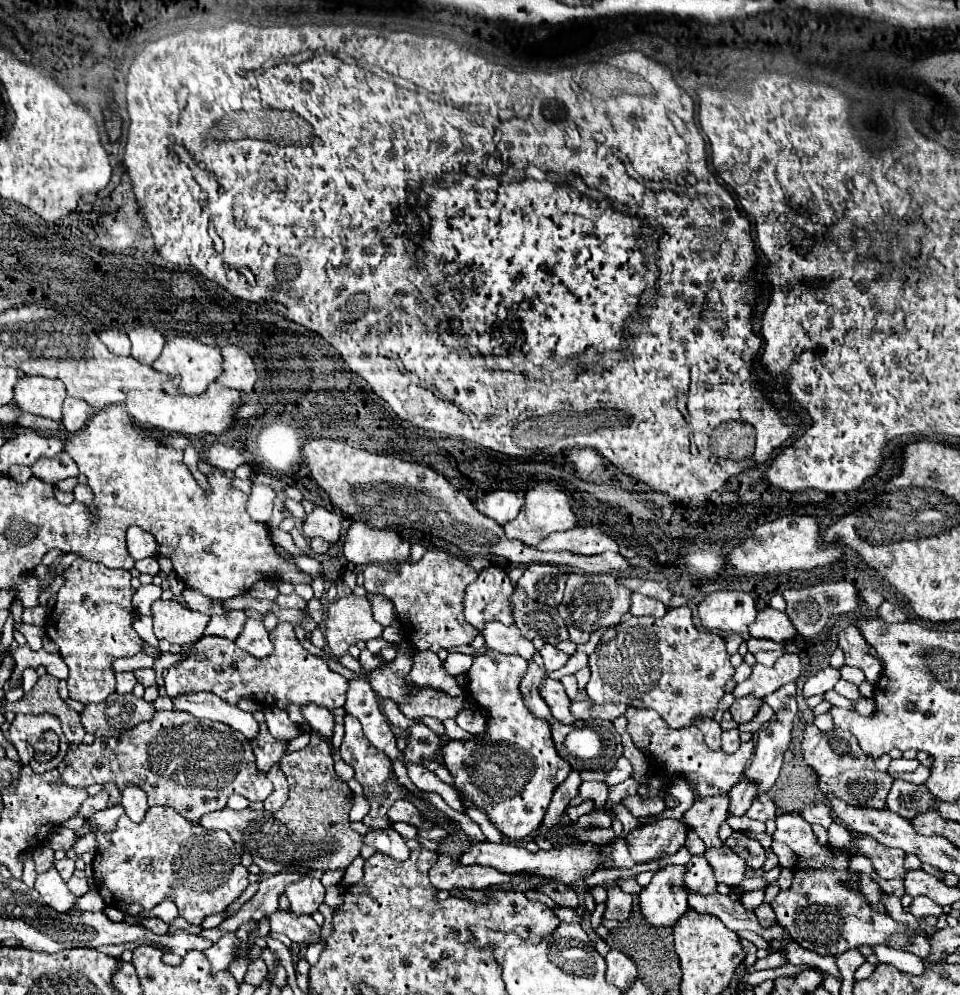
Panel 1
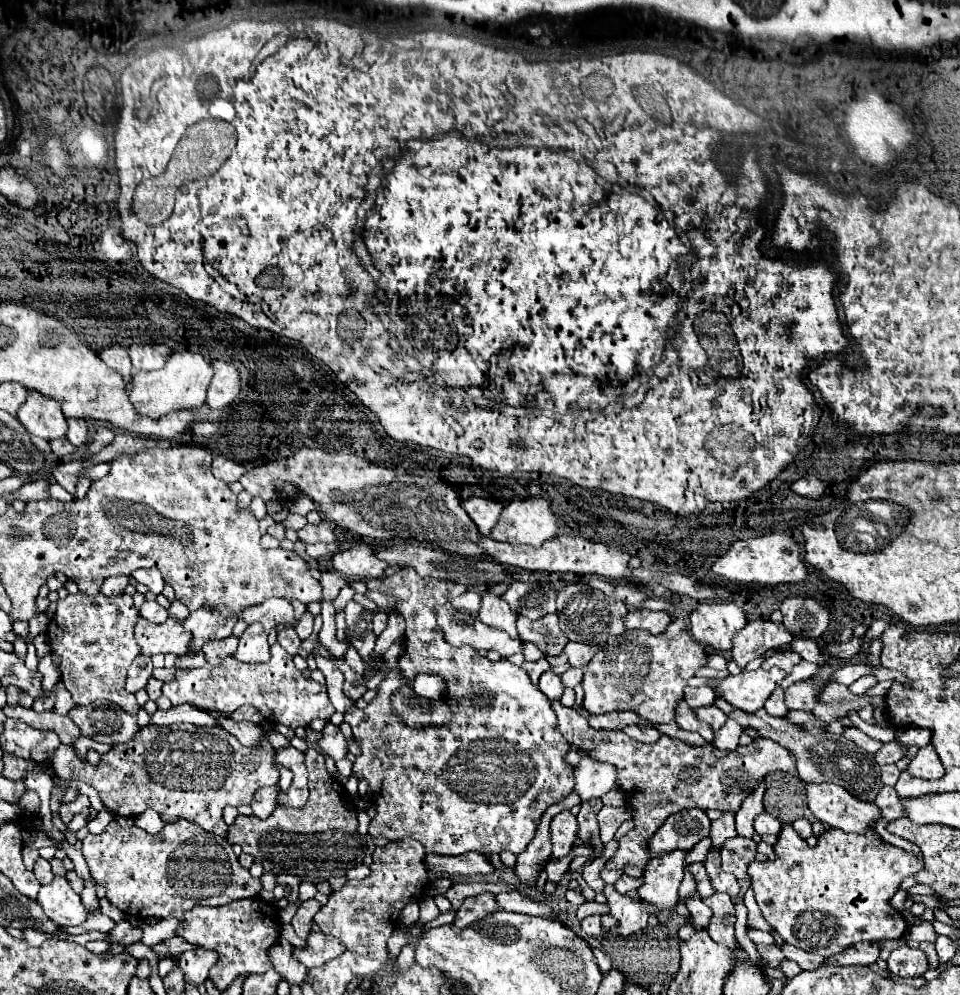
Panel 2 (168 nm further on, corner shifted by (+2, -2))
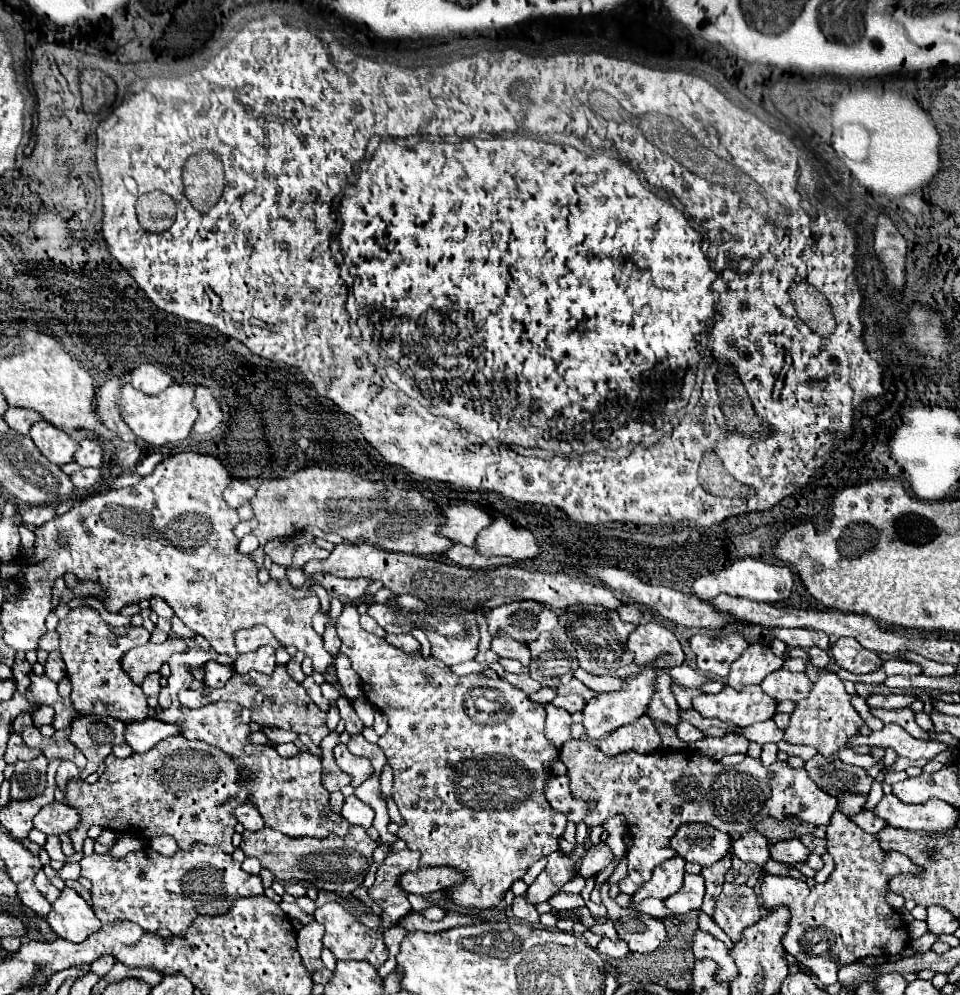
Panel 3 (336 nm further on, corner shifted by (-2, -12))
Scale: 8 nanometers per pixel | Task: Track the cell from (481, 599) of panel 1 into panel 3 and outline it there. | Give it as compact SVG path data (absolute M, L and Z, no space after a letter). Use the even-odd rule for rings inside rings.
M494 638L492 640L492 650L500 658L518 660L522 666L530 664L530 650L528 650L528 646L522 646L520 642L514 642L512 638Z

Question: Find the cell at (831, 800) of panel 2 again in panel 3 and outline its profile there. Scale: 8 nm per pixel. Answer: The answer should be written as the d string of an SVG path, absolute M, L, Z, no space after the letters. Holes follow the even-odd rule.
M570 740L560 750L560 760L568 768L570 778L570 794L584 802L596 802L594 808L588 810L588 816L584 818L586 826L602 824L606 818L614 814L622 814L626 818L626 824L632 828L636 826L636 832L632 834L632 846L628 852L628 878L620 882L620 890L624 894L634 894L652 874L652 870L662 864L668 858L676 856L676 850L670 848L670 840L676 834L676 830L682 824L688 822L704 822L710 824L722 832L728 834L744 834L752 830L762 818L774 818L774 820L786 820L786 818L798 818L802 822L814 824L814 826L828 826L830 814L836 812L836 798L820 790L806 770L794 770L786 762L774 762L770 768L762 766L760 760L746 758L742 764L736 764L734 768L726 768L720 762L706 758L698 754L696 750L658 750L654 754L620 754L620 758L606 758L596 744L590 740Z

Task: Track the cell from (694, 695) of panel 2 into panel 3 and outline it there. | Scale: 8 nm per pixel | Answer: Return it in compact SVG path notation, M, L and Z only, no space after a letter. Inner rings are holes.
M672 684L672 694L674 694L674 698L676 698L676 702L678 702L678 706L680 708L690 708L690 702L692 702L692 696L684 690L684 688L676 688L676 684Z

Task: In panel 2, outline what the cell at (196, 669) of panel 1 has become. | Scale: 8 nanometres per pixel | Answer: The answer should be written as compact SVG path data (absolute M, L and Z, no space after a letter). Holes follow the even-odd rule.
M276 642L272 646L272 658L266 664L246 664L238 662L234 656L226 656L222 664L212 666L206 662L202 668L178 670L174 680L164 682L162 694L170 698L172 704L190 702L200 708L230 716L244 704L250 704L262 712L262 716L272 724L284 724L292 730L298 726L308 726L314 718L330 720L336 712L330 704L326 684L306 678L292 662L292 656Z

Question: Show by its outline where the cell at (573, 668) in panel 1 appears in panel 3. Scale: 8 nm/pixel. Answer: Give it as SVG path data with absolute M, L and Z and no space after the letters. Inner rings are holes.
M570 694L570 696L556 696L552 700L552 706L556 708L562 708L566 710L568 714L574 714L574 712L580 712L584 708L584 700L578 696L578 694Z

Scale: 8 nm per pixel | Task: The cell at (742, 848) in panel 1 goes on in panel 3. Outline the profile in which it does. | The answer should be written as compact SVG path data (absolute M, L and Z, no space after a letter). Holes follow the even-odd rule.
M732 858L732 868L728 870L728 874L726 874L726 882L732 882L732 884L746 884L746 886L750 886L750 888L754 888L754 886L758 886L758 882L760 882L760 870L758 868L754 868L754 866L750 866L748 862L742 862L740 858Z

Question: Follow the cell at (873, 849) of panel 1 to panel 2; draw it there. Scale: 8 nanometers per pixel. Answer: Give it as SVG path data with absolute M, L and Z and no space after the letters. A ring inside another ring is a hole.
M788 822L782 824L774 854L776 860L750 864L750 882L762 916L778 930L782 940L830 958L864 940L902 938L906 920L888 900L906 876L924 868L922 858L892 844L882 844L878 836L846 834L838 828L826 830L818 836L816 846L808 846Z

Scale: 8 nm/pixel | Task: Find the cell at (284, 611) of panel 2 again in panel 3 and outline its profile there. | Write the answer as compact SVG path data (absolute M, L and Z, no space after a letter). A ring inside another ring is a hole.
M254 628L254 630L238 630L234 634L234 642L236 642L236 648L240 654L244 652L252 652L260 646L272 646L272 648L280 648L276 642L274 642L274 636L270 634L270 630L266 628Z

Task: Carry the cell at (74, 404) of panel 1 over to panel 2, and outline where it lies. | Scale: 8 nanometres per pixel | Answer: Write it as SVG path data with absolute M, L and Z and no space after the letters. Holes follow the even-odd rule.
M70 418L68 420L68 432L66 438L74 444L74 446L82 446L88 442L88 424L84 418Z

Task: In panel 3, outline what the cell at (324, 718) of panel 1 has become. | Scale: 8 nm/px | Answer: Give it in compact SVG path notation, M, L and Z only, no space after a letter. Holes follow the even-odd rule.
M338 744L338 746L334 748L334 758L336 758L338 768L352 778L352 782L350 782L352 788L358 788L364 780L368 780L368 778L374 774L374 768L372 768L370 760L368 760L368 758L354 756L354 754L346 748L346 744Z

